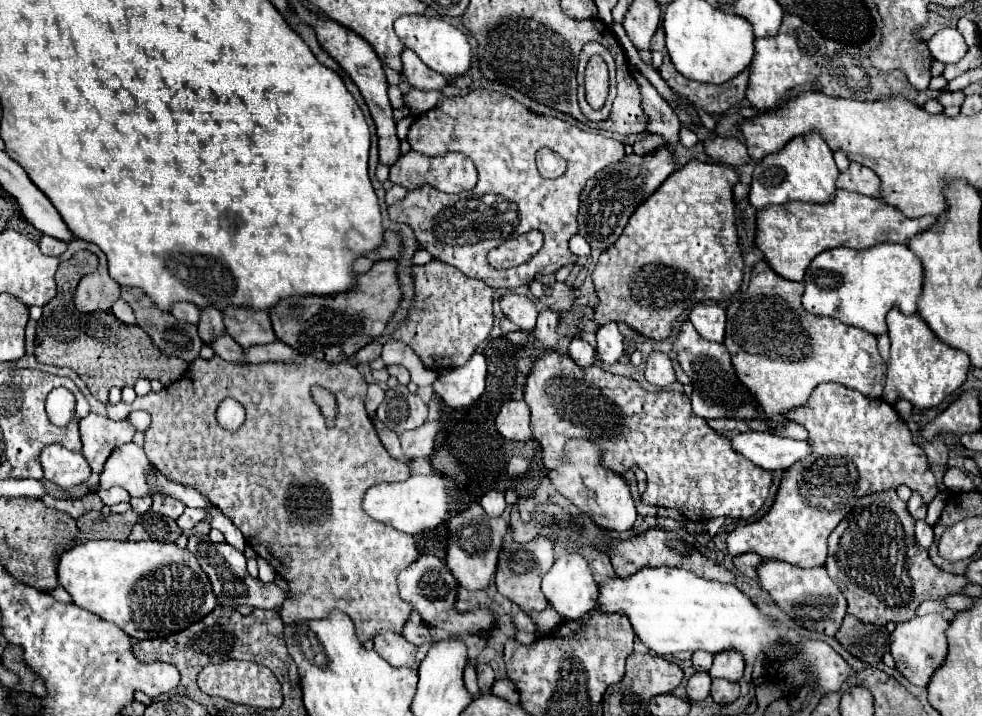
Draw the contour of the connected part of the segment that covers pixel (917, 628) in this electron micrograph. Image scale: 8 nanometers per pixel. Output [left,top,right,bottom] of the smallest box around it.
[890,614,948,686]

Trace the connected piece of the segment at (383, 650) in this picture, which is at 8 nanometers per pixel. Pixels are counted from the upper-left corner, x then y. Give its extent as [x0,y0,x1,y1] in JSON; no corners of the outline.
[374,630,416,666]

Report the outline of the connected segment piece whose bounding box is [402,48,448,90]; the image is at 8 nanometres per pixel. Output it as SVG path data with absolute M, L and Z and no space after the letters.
M410 48L402 52L402 72L406 74L406 80L420 90L442 90L448 84L442 74L430 70Z

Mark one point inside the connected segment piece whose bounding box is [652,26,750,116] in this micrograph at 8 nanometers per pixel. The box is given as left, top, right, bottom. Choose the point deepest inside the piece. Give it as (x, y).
(713, 99)

